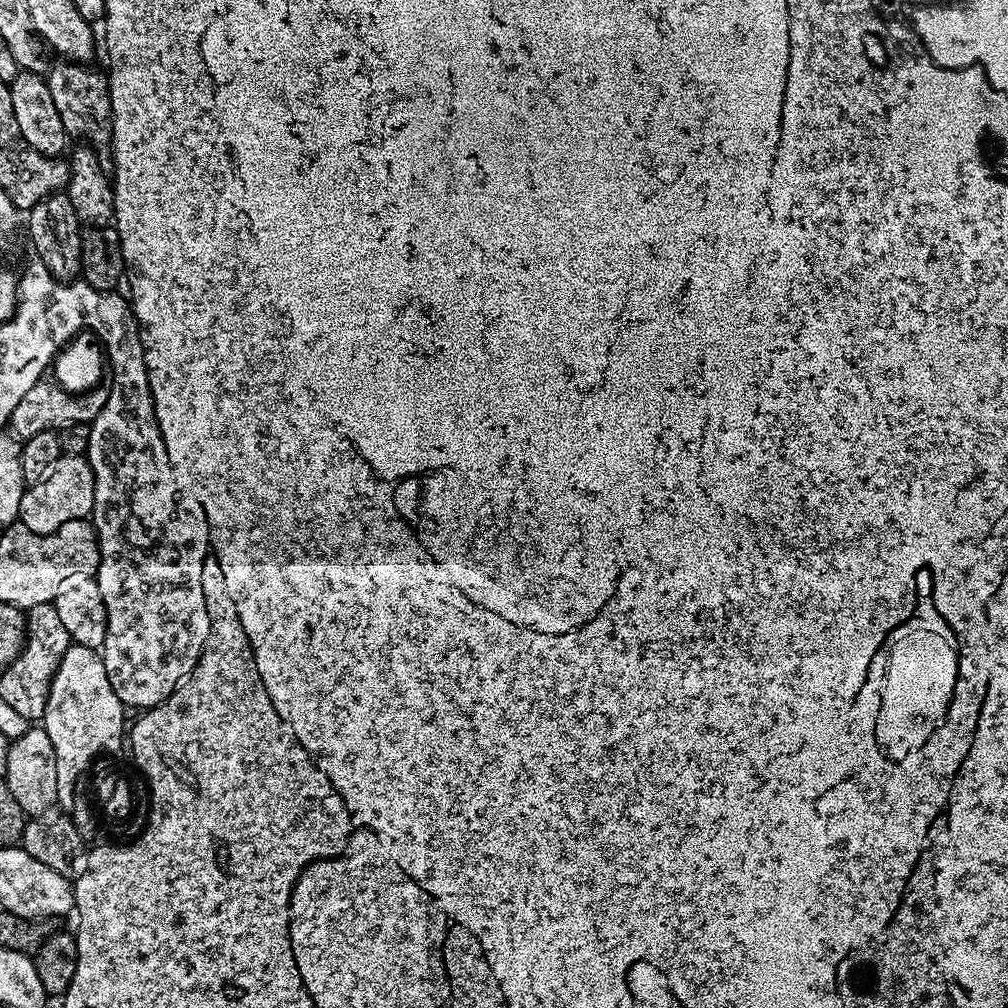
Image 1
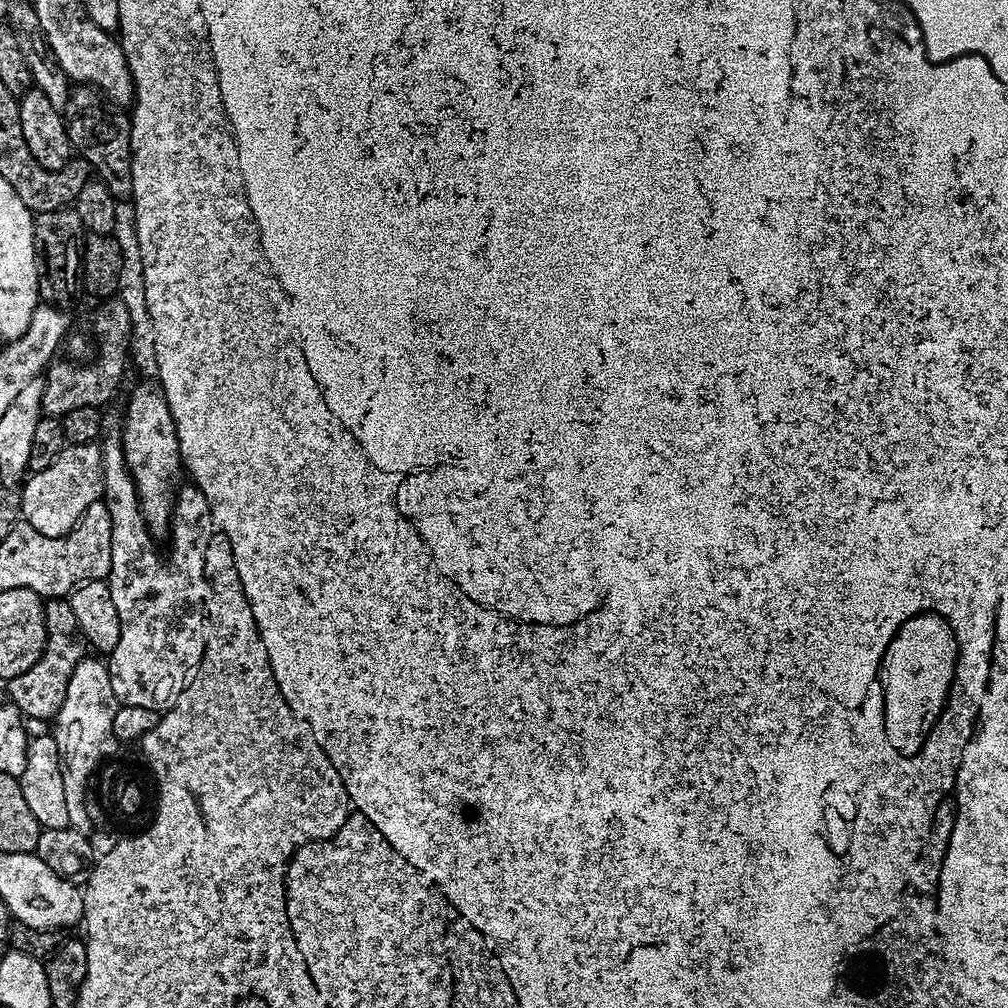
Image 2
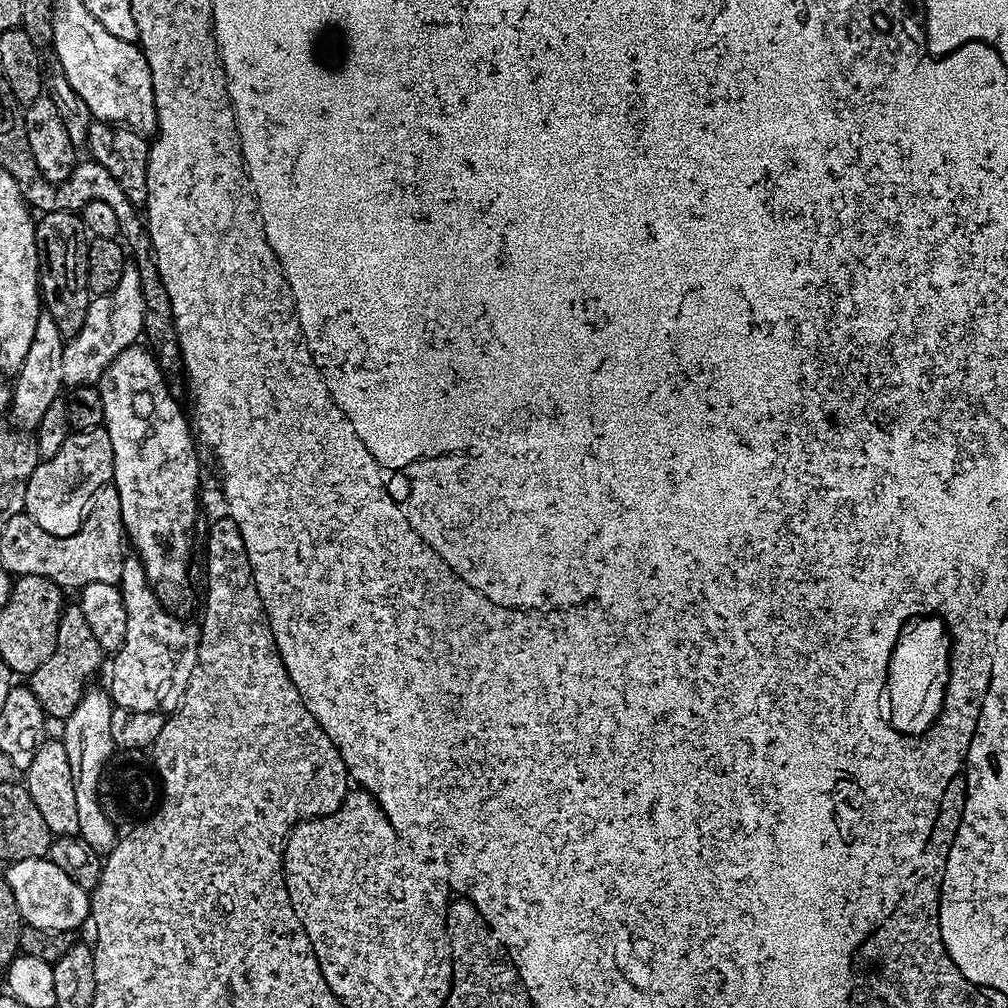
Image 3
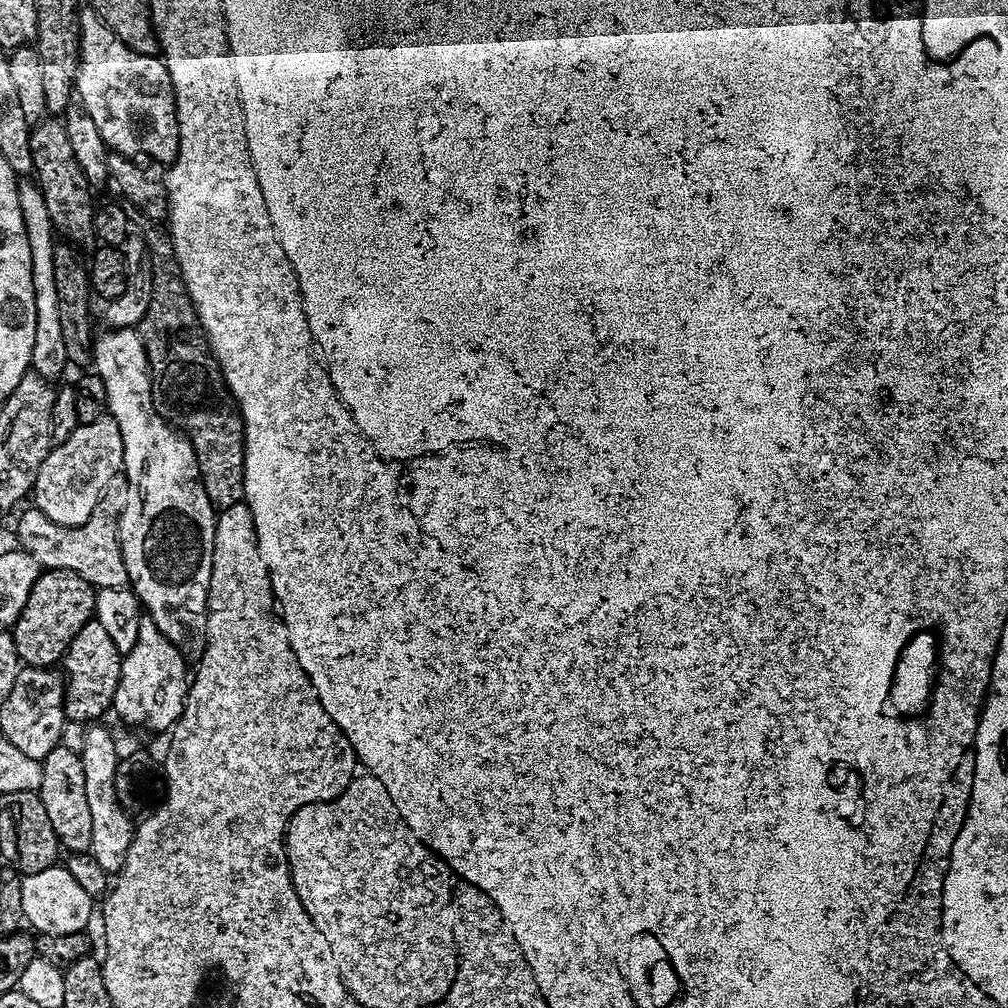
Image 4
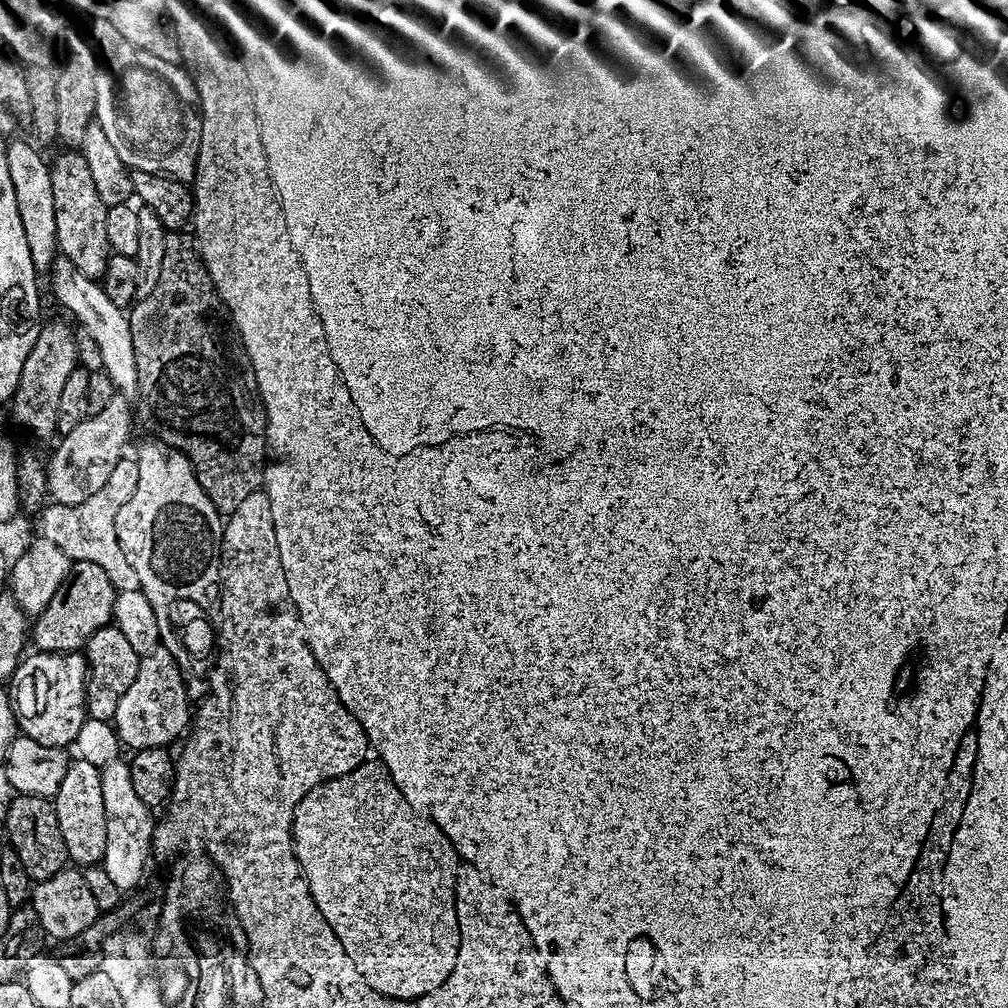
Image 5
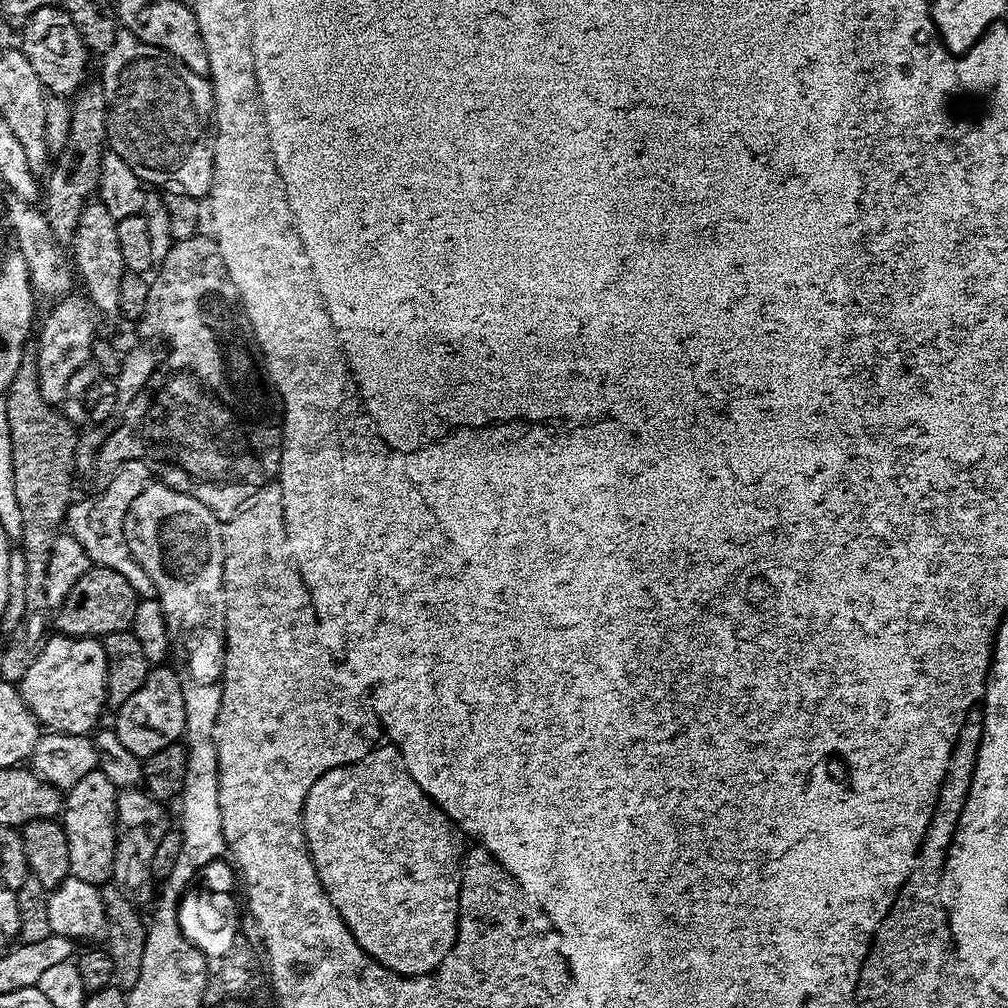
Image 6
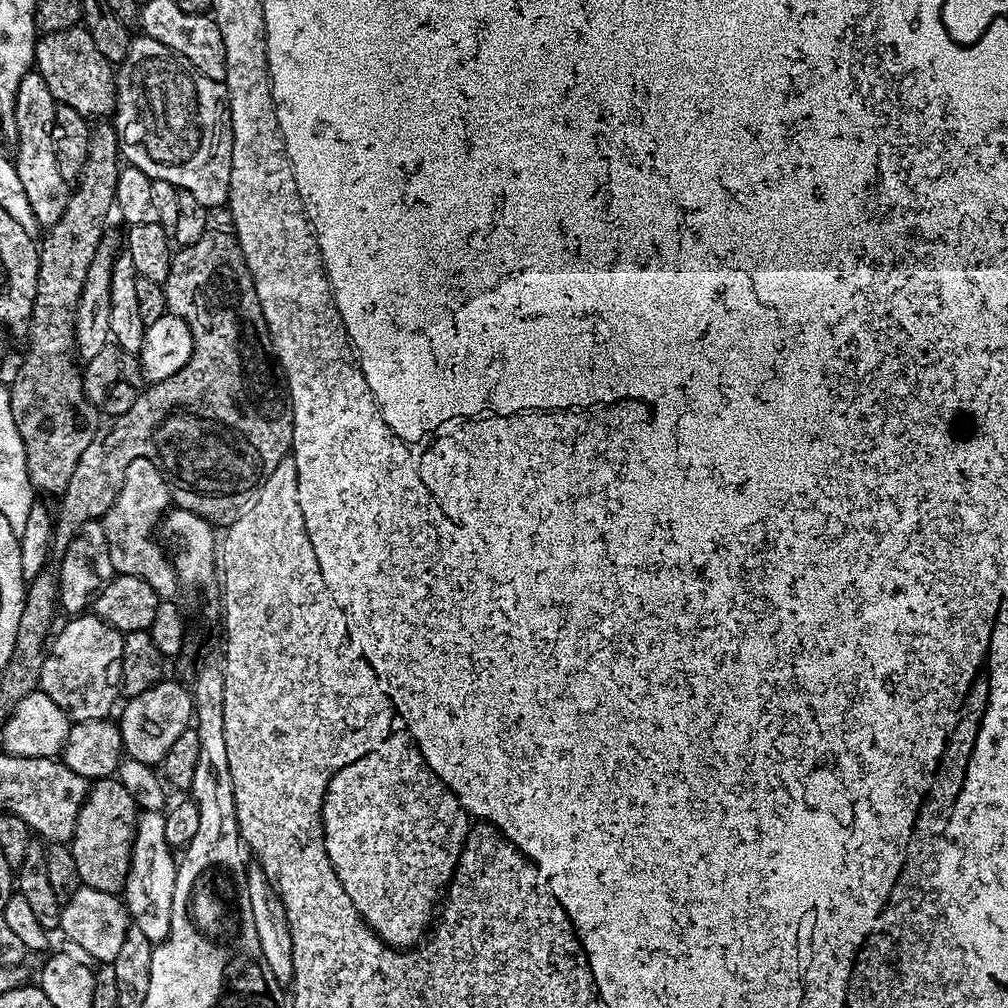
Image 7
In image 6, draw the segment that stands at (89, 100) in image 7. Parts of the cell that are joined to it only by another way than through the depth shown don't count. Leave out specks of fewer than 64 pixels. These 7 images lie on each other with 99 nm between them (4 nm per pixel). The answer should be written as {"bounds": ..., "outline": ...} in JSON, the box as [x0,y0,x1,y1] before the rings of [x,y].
{"bounds":[22,6,90,97],"outline":[[[51,6],[38,9],[26,21],[22,35],[22,51],[34,66],[34,71],[41,79],[43,87],[53,96],[71,97],[81,84],[85,83],[88,72],[90,53],[84,44],[82,34],[74,26],[70,14],[63,7]]]}

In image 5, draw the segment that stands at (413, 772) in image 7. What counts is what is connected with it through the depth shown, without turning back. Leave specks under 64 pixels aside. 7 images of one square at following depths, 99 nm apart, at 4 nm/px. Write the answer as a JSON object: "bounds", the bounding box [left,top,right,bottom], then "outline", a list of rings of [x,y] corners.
{"bounds":[291,766,456,1004],"outline":[[[361,766],[355,768],[352,772],[347,772],[341,776],[335,776],[333,780],[324,780],[318,786],[314,786],[314,790],[310,790],[302,798],[302,802],[298,802],[298,806],[294,810],[294,818],[292,819],[292,846],[291,851],[296,855],[296,861],[300,863],[302,874],[308,883],[310,894],[314,898],[316,908],[322,914],[322,918],[326,918],[326,922],[330,926],[330,930],[338,938],[338,942],[342,942],[342,950],[350,958],[350,962],[354,962],[354,966],[358,966],[358,972],[364,978],[364,988],[368,988],[368,992],[372,992],[372,996],[380,996],[380,1000],[388,1000],[388,1004],[420,1004],[420,1000],[424,1000],[424,992],[428,992],[428,988],[436,988],[436,984],[440,984],[440,980],[444,980],[444,976],[448,976],[448,968],[452,968],[452,960],[456,960],[456,920],[452,920],[452,851],[454,846],[452,840],[445,832],[436,827],[433,820],[425,818],[416,809],[409,806],[406,798],[396,789],[396,785],[387,779],[379,780],[372,772],[367,772],[367,767]]]}

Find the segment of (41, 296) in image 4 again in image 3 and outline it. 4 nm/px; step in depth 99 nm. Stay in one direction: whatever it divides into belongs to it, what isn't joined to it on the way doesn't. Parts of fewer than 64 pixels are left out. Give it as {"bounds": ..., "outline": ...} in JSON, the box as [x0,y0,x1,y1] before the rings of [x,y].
{"bounds":[10,311,66,430],"outline":[[[41,311],[38,326],[34,326],[34,340],[30,342],[30,350],[26,350],[26,358],[14,376],[16,384],[12,388],[10,420],[17,429],[35,430],[38,422],[42,422],[42,414],[46,414],[50,402],[54,402],[61,395],[60,388],[65,387],[62,378],[65,343],[66,338],[58,330],[58,326],[54,326],[54,318],[50,318],[48,312]]]}

